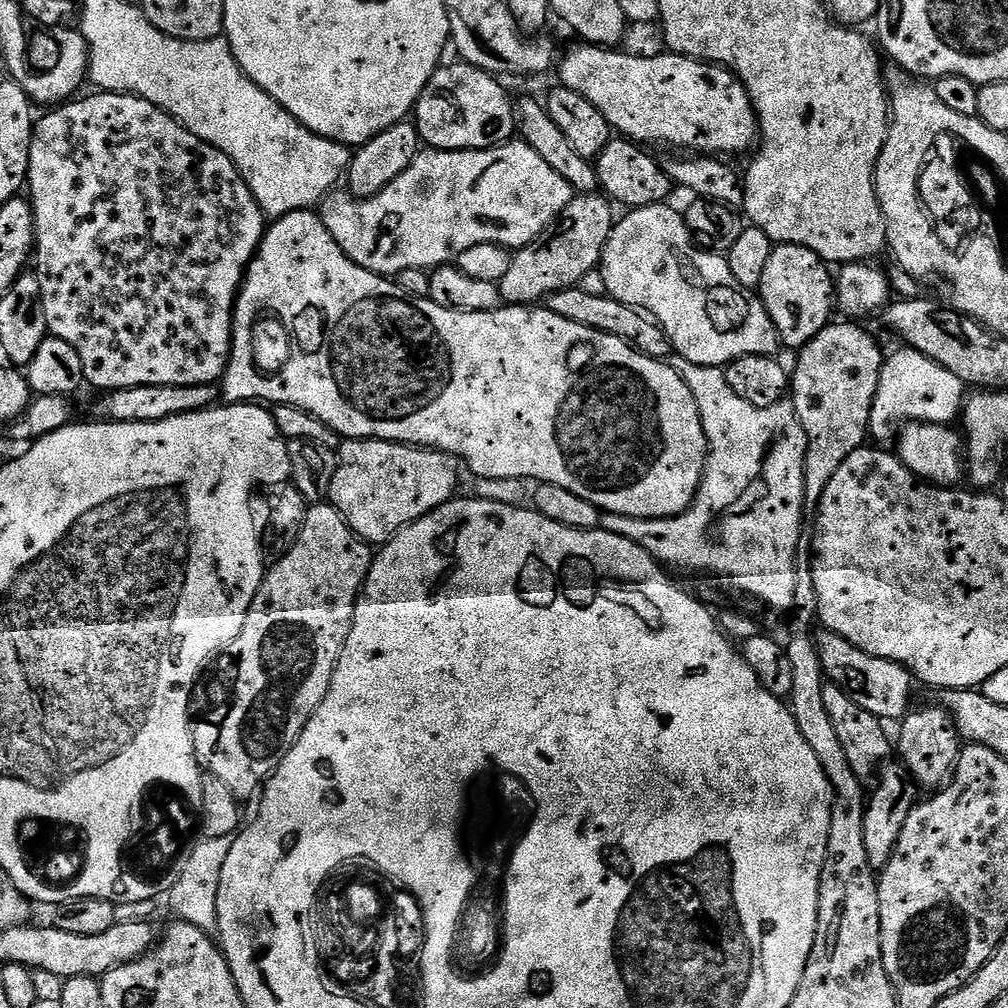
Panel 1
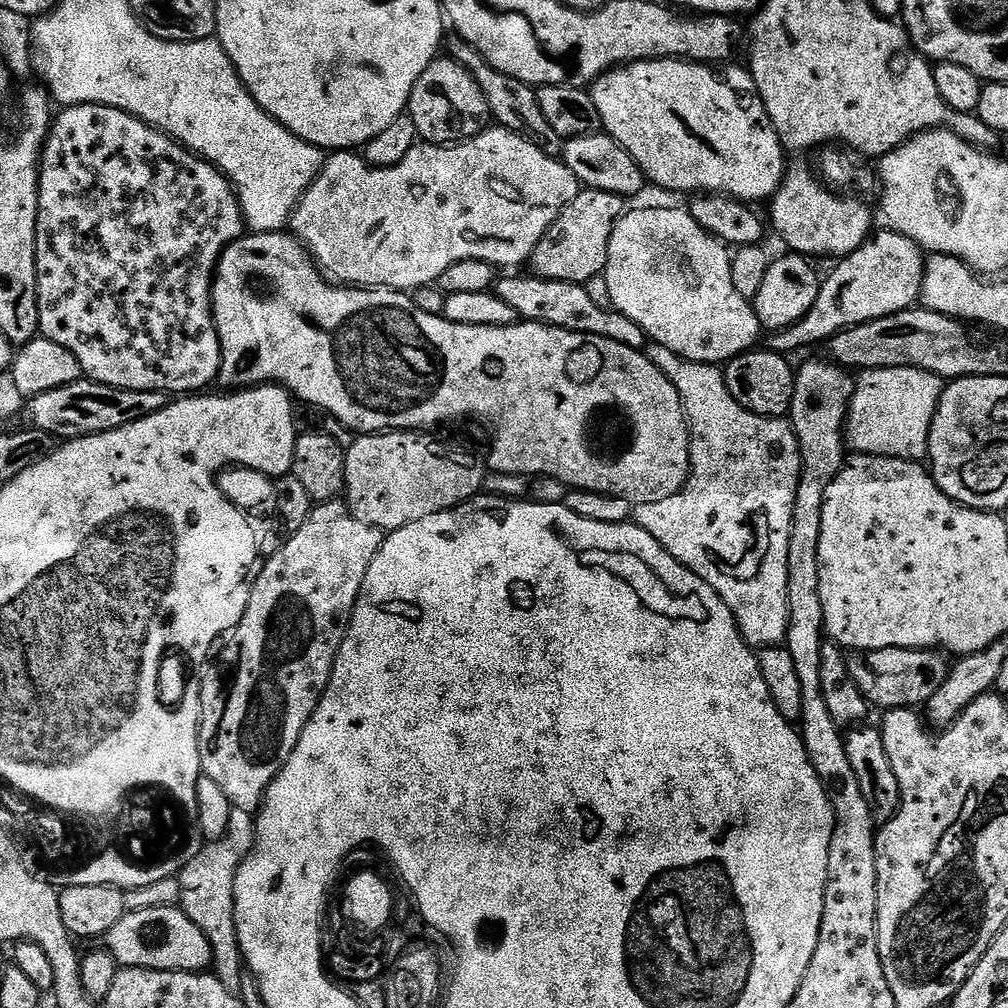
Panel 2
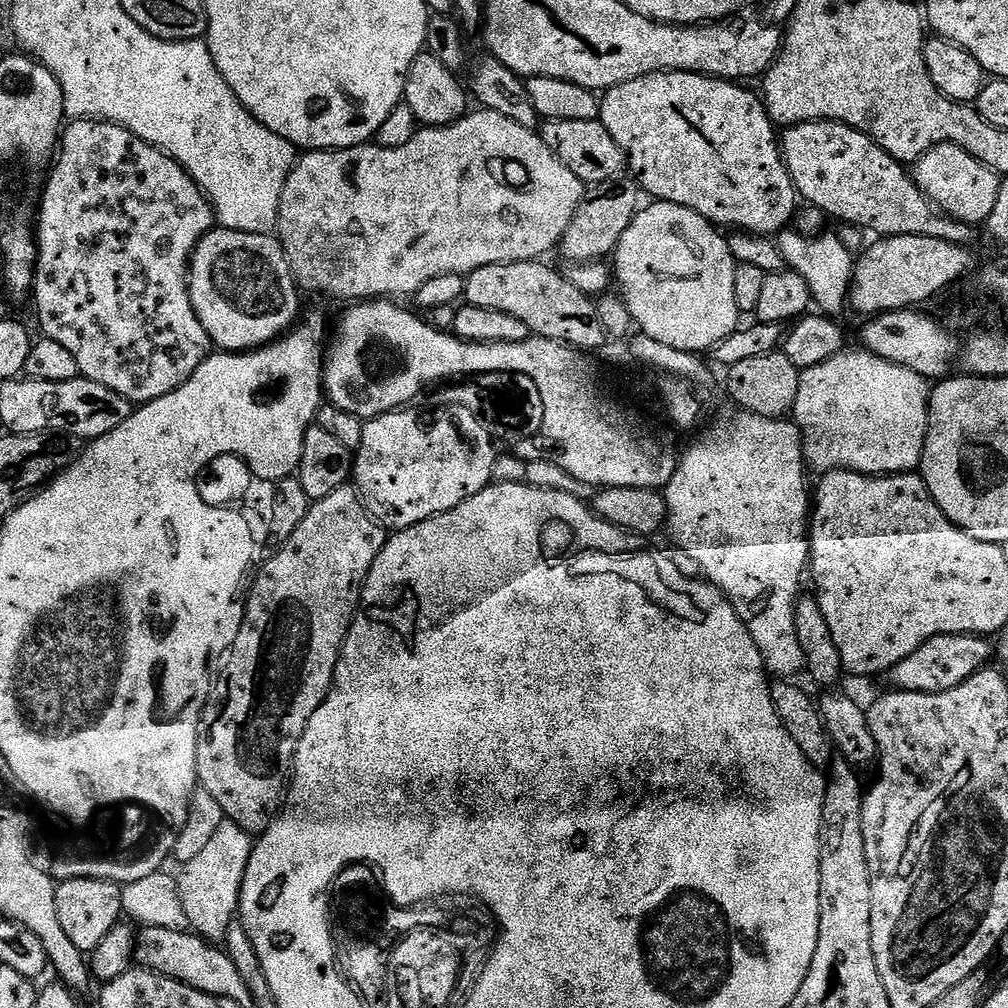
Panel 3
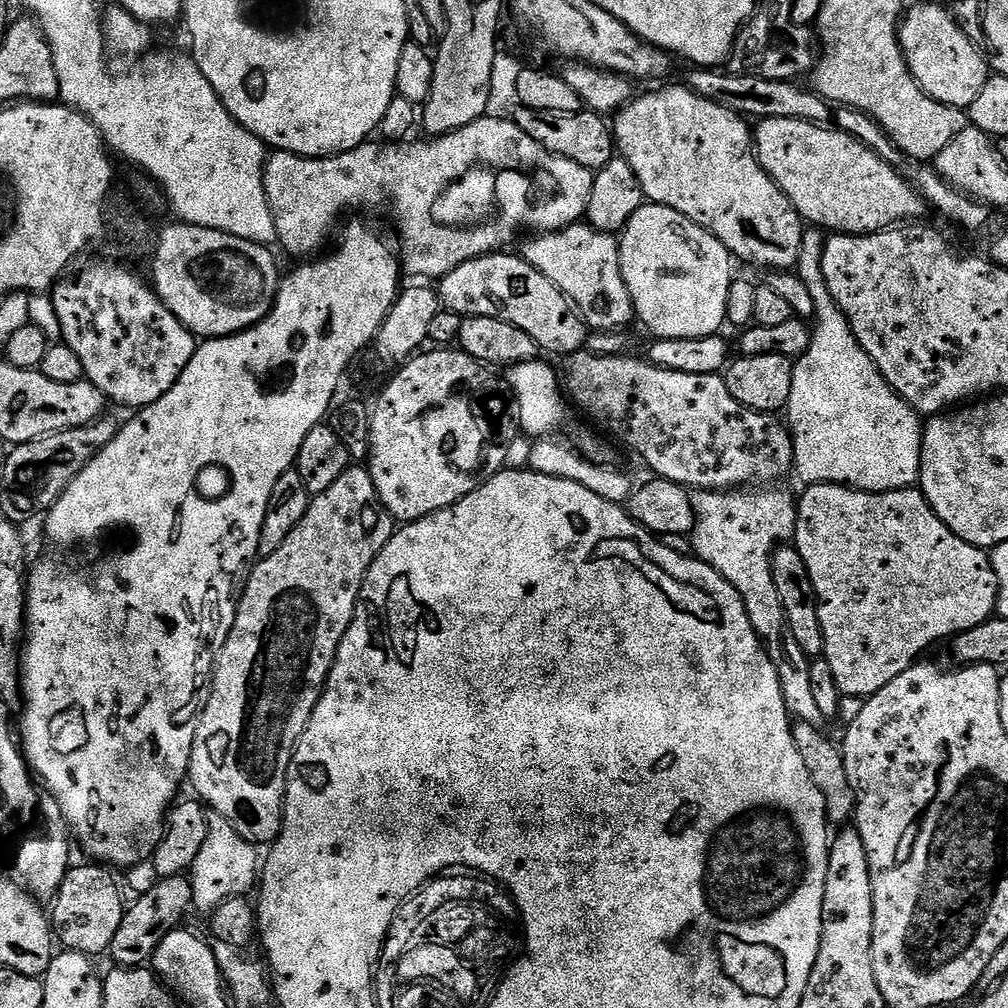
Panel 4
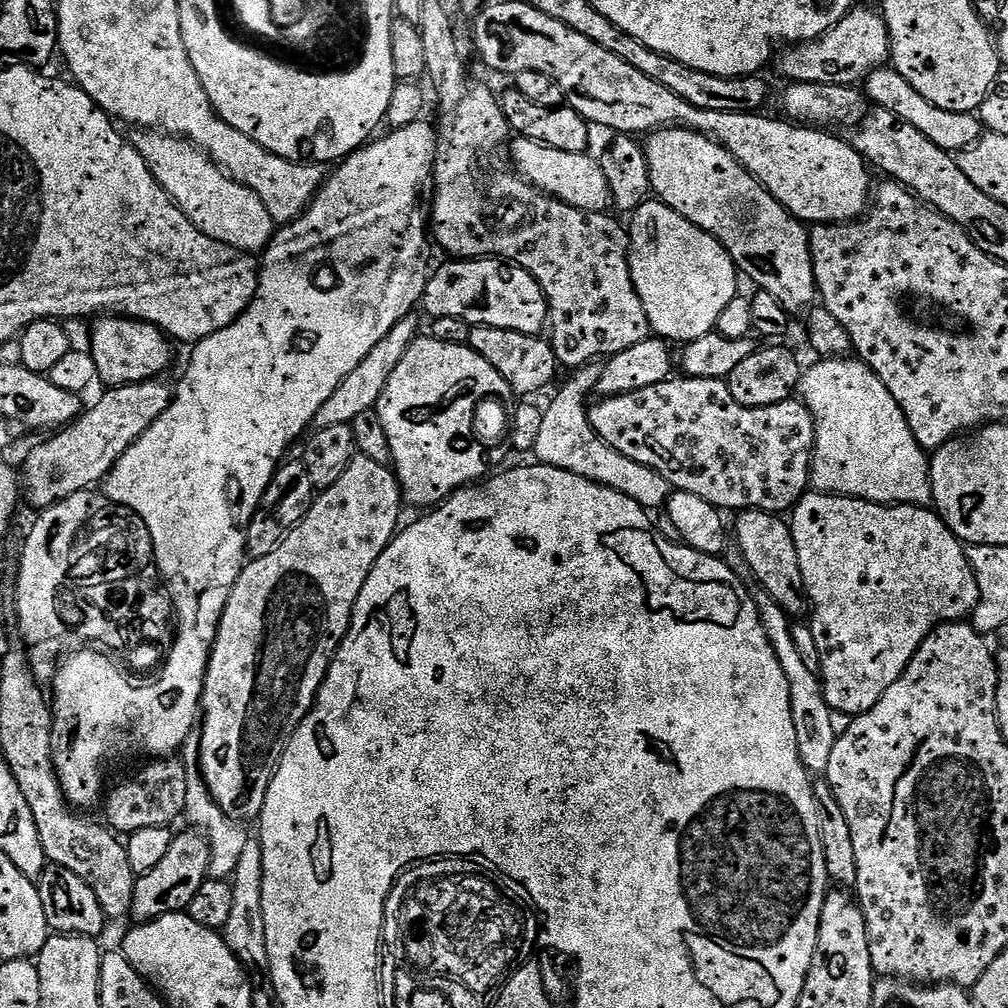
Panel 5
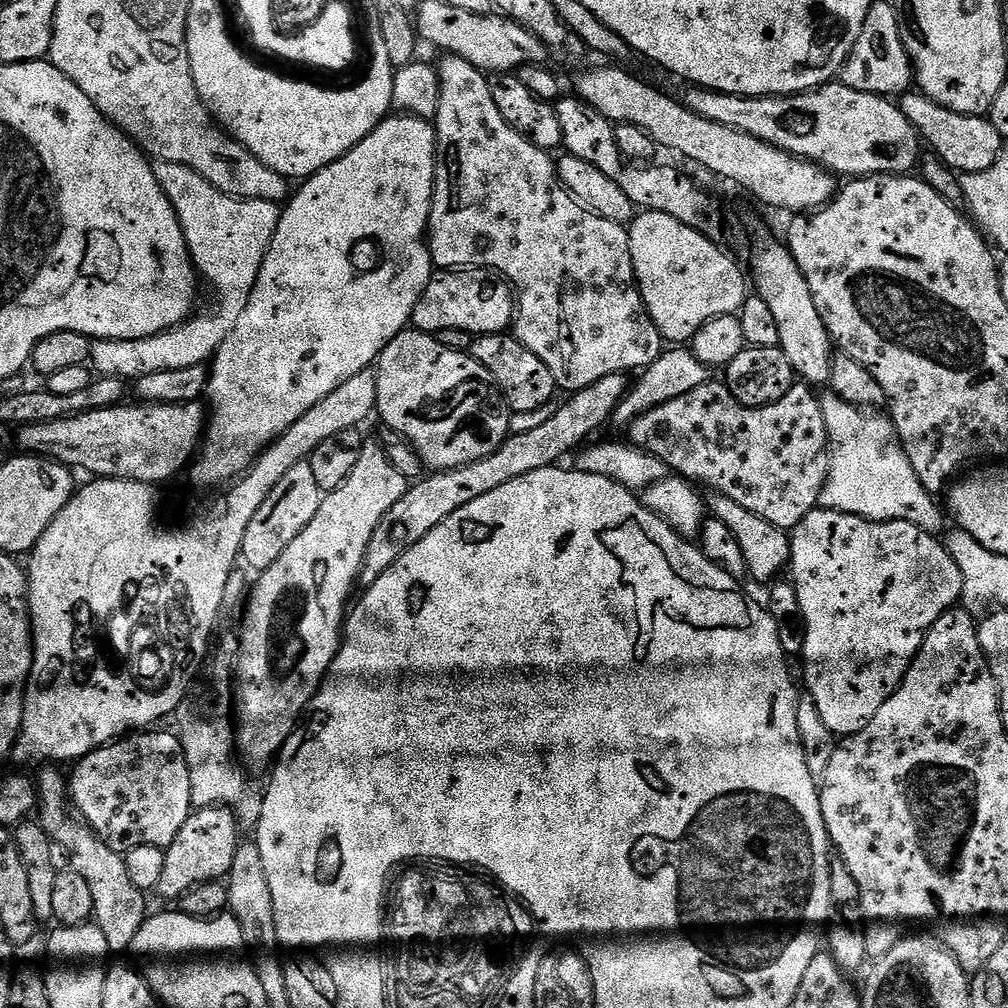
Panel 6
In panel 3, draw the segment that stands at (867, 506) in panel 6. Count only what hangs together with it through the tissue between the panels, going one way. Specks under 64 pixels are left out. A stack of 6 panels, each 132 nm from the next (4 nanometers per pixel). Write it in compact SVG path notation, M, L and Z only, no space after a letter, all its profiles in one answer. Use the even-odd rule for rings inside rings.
M789 226L775 237L775 242L778 250L782 250L785 265L804 278L806 286L810 286L812 304L820 307L817 309L823 315L836 318L850 300L854 252L852 256L851 250L838 237L824 235L801 232ZM845 347L844 351L826 358L818 366L810 366L800 373L798 398L790 416L804 438L804 463L816 474L845 468L864 472L867 476L890 476L894 472L916 472L928 429L928 397L930 384L901 364L876 356L863 347Z

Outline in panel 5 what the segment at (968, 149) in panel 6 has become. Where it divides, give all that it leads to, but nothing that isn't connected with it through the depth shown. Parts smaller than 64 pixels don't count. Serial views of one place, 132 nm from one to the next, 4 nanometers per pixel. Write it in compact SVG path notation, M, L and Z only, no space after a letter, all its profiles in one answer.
M891 66L871 72L868 79L863 81L862 88L867 99L869 96L875 107L890 110L902 122L910 122L910 126L914 126L914 130L922 130L922 134L926 134L926 138L930 138L930 142L934 142L934 146L947 152L955 154L962 151L963 148L969 148L982 135L982 125L975 115L942 110L938 106L926 102L926 98L922 98L922 94L918 94L918 90L914 90L914 86L910 86L910 82L906 82L906 78L902 78L902 74L898 74Z

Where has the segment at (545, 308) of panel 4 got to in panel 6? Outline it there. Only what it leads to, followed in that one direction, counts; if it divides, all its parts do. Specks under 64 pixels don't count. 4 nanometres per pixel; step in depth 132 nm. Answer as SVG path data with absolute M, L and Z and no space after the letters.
M487 269L444 270L433 275L410 321L413 329L429 334L442 330L466 330L476 336L504 334L513 327L516 301L509 281Z

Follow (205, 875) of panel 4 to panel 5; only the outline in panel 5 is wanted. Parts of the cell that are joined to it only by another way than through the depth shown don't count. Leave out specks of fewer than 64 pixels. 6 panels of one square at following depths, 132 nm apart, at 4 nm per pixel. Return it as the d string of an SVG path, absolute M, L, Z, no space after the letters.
M194 730L187 736L186 742L181 748L184 767L188 771L186 778L186 804L183 815L188 818L192 826L202 830L203 835L208 838L210 846L210 862L208 863L208 874L214 880L228 880L235 877L236 867L242 858L242 850L246 850L246 842L250 839L243 823L231 820L226 813L218 807L208 793L204 785L204 778L200 775L200 733Z

